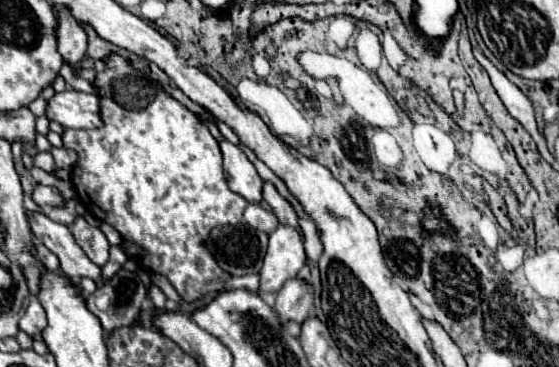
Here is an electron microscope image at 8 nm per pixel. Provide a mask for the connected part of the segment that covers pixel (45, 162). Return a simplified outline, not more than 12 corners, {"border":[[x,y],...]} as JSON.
{"border":[[38,152],[32,160],[24,156],[26,168],[30,164],[54,174],[58,170],[50,152]]}

